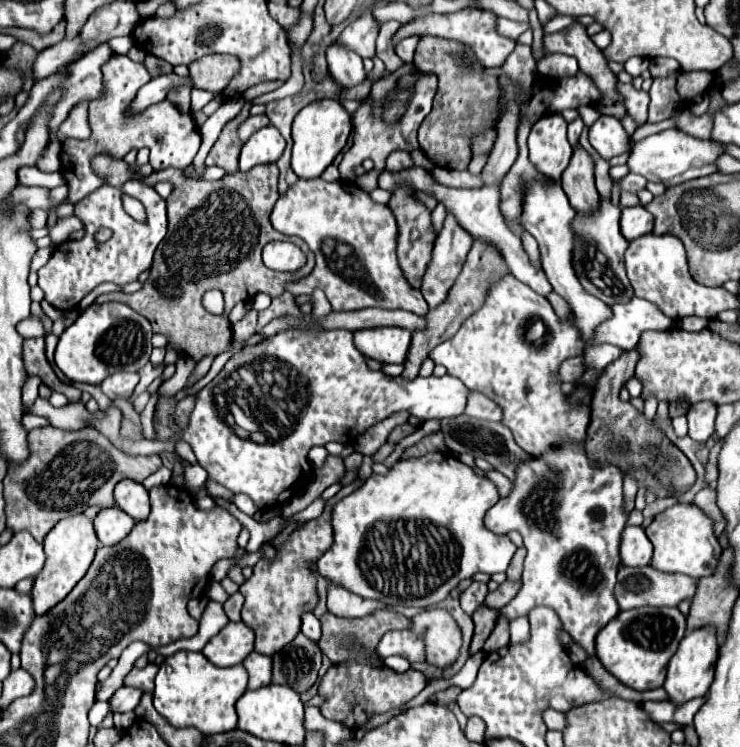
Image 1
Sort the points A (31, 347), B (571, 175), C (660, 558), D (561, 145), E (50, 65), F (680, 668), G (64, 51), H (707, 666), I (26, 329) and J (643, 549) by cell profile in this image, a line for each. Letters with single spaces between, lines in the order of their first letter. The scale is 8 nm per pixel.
A
B
C
D
E G
F H
I
J

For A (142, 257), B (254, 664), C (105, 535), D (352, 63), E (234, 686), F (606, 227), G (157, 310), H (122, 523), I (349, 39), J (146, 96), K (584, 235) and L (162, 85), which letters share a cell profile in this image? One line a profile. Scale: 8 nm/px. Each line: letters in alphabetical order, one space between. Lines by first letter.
A
B
C H
D
E
F K
G
I
J L

